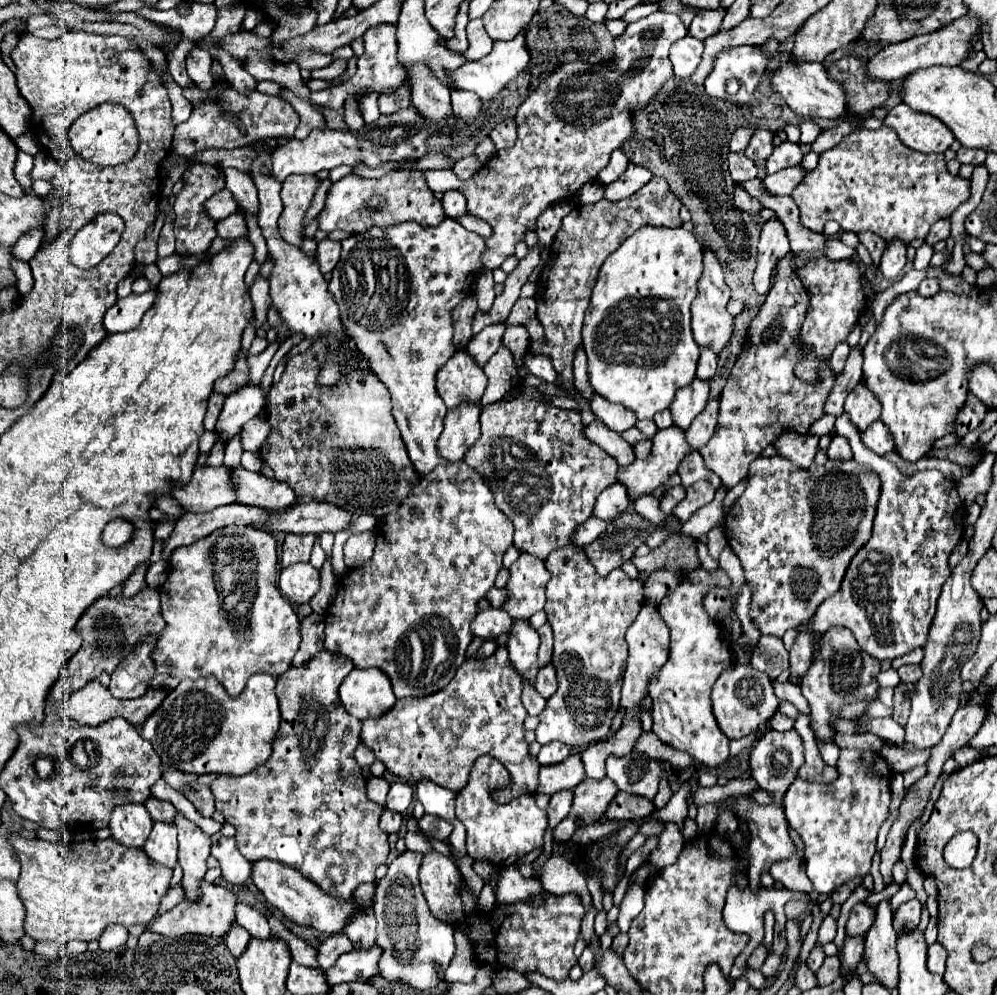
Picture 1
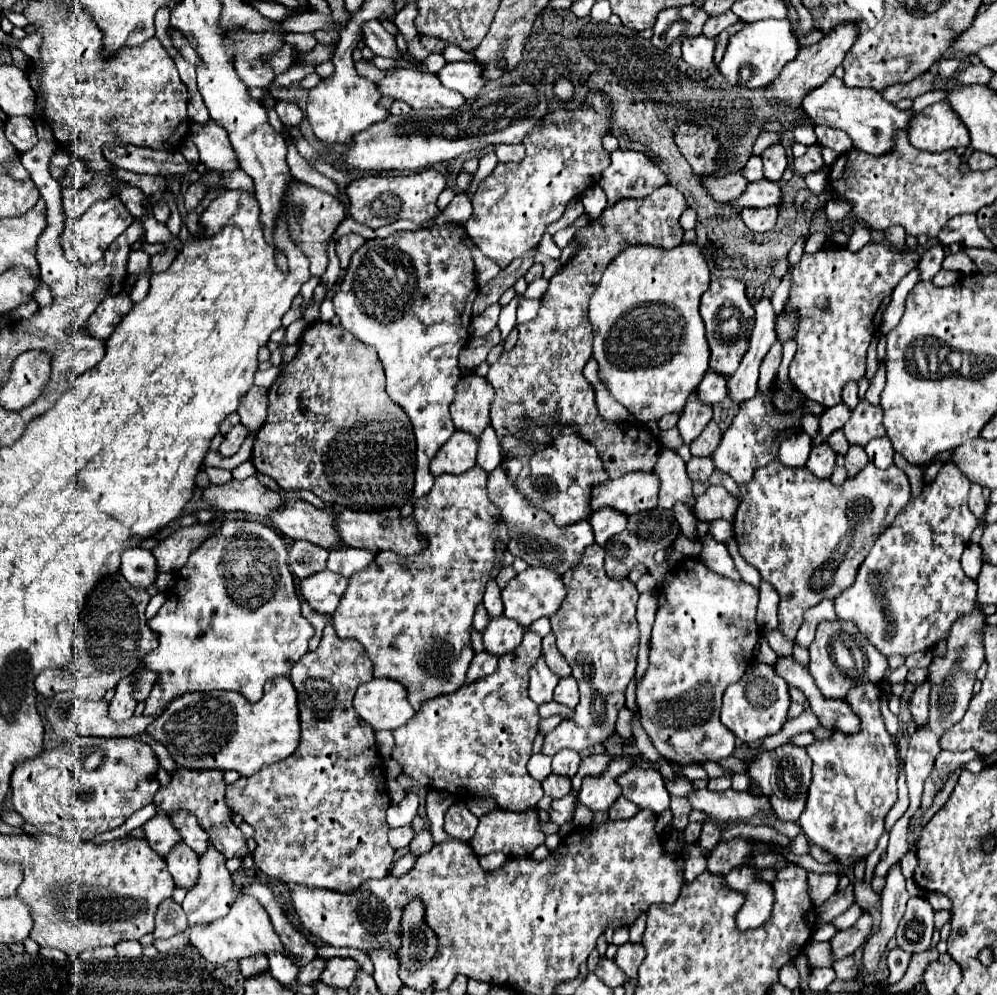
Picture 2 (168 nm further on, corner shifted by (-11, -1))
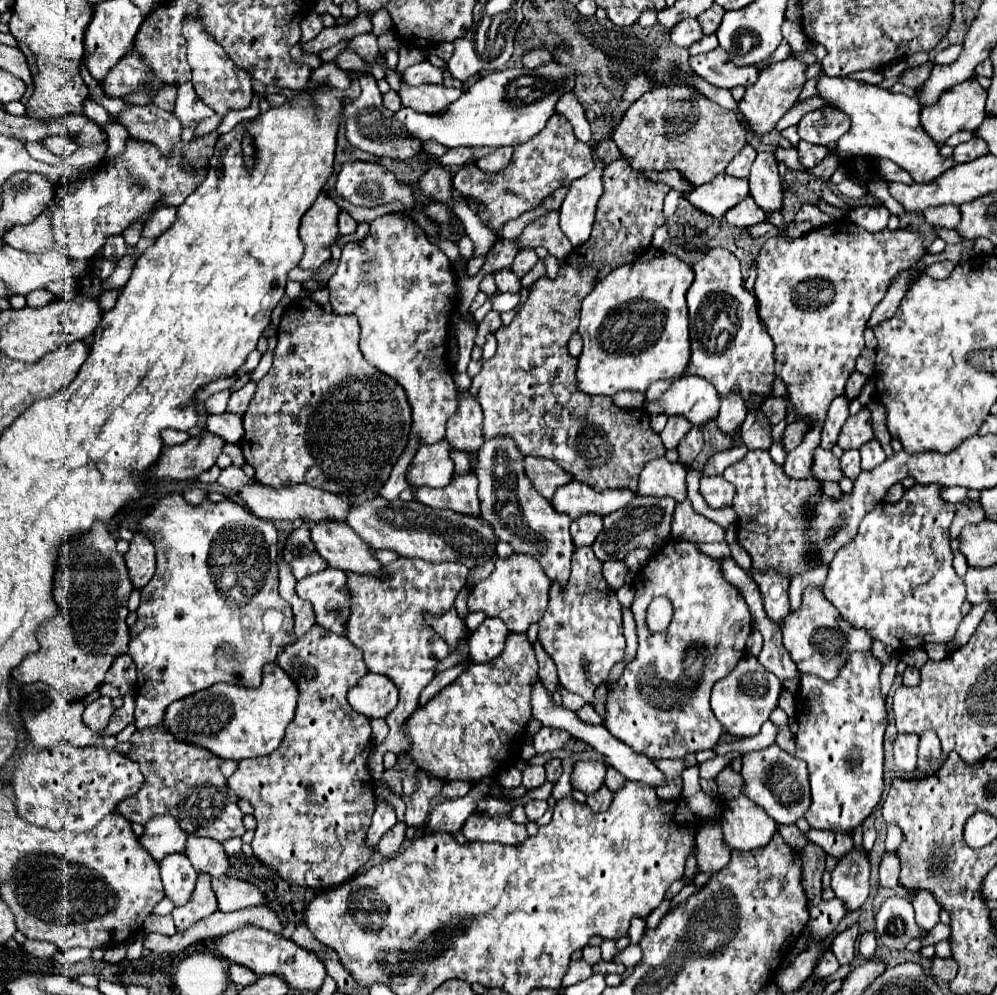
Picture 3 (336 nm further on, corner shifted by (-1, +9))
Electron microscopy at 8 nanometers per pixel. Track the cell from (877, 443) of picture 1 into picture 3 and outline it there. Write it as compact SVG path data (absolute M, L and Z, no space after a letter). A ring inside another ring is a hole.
M872 439L870 443L864 443L860 447L860 455L862 455L862 471L872 471L874 467L886 461L886 455L876 439Z

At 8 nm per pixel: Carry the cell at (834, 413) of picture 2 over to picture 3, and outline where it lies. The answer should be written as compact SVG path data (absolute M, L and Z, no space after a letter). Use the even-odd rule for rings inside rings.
M806 421L788 423L788 427L784 429L784 435L782 435L784 451L792 451L794 447L798 447L798 443L802 443L804 433L806 433Z

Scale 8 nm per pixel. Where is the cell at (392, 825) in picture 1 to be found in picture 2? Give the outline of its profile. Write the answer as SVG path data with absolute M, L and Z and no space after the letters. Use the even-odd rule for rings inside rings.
M404 825L404 827L398 827L398 829L390 829L390 833L388 833L388 841L390 841L390 845L394 849L408 847L412 837L414 837L414 833L412 833L410 825Z

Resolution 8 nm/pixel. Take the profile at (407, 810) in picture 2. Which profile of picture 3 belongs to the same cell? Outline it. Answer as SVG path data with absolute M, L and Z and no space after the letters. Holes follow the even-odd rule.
M386 803L378 805L376 811L374 811L374 817L372 817L372 825L368 829L368 835L366 835L366 845L376 853L380 837L386 831L390 831L394 825L396 825L396 813L394 813L394 809L390 809Z

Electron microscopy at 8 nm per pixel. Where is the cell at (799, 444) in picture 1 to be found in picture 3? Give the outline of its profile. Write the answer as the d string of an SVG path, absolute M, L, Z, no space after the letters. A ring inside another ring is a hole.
M818 447L818 451L814 453L814 475L820 481L836 481L836 483L840 483L842 469L840 469L838 457L834 457L832 451L826 451L826 449Z

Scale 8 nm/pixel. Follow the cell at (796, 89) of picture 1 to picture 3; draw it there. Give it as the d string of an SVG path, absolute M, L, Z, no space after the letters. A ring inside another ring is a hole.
M828 75L820 77L818 83L820 97L828 99L834 107L846 111L852 119L852 127L842 139L838 141L838 149L842 153L850 153L854 157L886 157L900 165L904 171L910 173L914 183L932 183L948 169L956 167L952 157L942 157L938 143L926 135L920 123L920 107L918 107L918 93L914 97L890 93L886 89L878 89L874 85L852 81L852 79L832 79Z

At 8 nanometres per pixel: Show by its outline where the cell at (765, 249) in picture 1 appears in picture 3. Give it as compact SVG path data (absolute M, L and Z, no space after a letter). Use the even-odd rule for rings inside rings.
M728 395L728 399L722 399L720 413L718 413L718 429L726 437L734 437L734 433L740 429L740 425L746 419L746 405L738 395Z

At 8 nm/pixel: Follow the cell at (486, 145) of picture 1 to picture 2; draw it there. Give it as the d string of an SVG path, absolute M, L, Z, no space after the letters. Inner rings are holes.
M494 151L488 153L479 160L478 171L476 172L476 175L474 175L474 177L472 178L470 187L468 187L468 193L470 193L470 195L474 195L474 191L478 189L480 181L490 175L487 173L491 173L497 164L498 159Z

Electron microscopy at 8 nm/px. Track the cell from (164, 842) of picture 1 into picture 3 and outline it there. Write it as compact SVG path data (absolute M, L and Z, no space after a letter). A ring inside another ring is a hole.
M168 855L160 863L160 875L164 883L164 893L174 903L174 907L182 907L184 903L188 903L198 879L198 873L194 871L188 857Z

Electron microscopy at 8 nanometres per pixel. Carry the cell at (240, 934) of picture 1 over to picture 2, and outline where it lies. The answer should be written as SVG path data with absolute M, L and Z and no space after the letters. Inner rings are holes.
M252 955L252 957L244 957L240 961L240 969L244 977L252 977L258 975L262 971L268 969L268 957L266 955Z

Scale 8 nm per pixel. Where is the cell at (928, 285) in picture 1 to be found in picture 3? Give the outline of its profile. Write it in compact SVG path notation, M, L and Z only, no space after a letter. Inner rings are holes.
M942 261L942 263L936 263L936 265L930 265L930 271L926 271L926 275L934 277L934 279L946 279L954 269L954 263L950 261Z

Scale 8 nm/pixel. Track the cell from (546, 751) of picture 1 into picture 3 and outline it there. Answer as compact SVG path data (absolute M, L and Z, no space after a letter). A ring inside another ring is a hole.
M548 759L546 761L546 781L550 783L556 783L562 775L562 767L560 767L560 759Z

